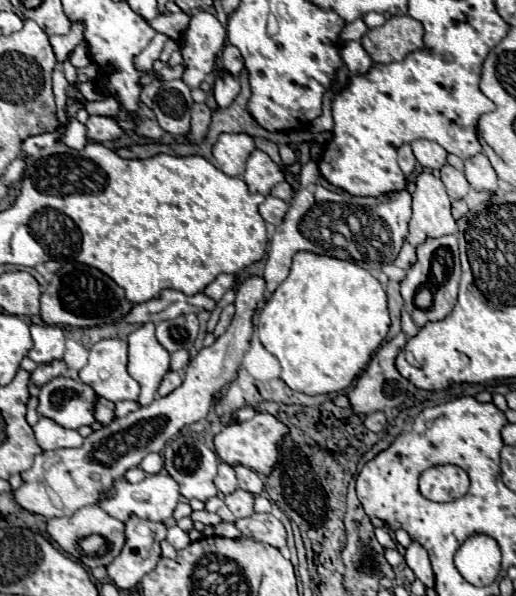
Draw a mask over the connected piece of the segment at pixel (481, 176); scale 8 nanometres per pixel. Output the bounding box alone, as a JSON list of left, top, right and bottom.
[465,153,497,193]

